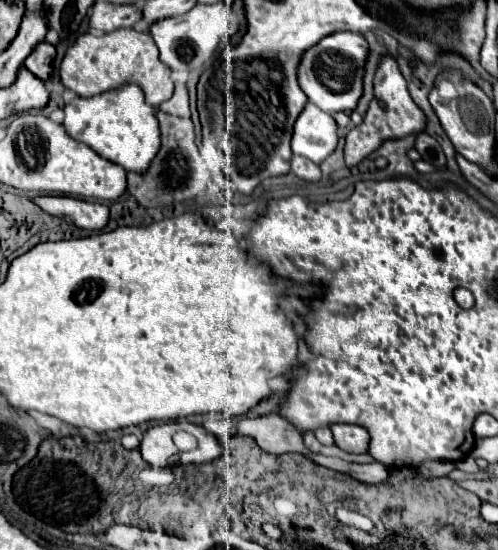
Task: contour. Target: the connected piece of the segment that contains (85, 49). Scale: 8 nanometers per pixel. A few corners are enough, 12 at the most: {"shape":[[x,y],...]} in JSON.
{"shape":[[148,32],[82,34],[60,78],[78,96],[136,82],[152,106],[174,94]]}

